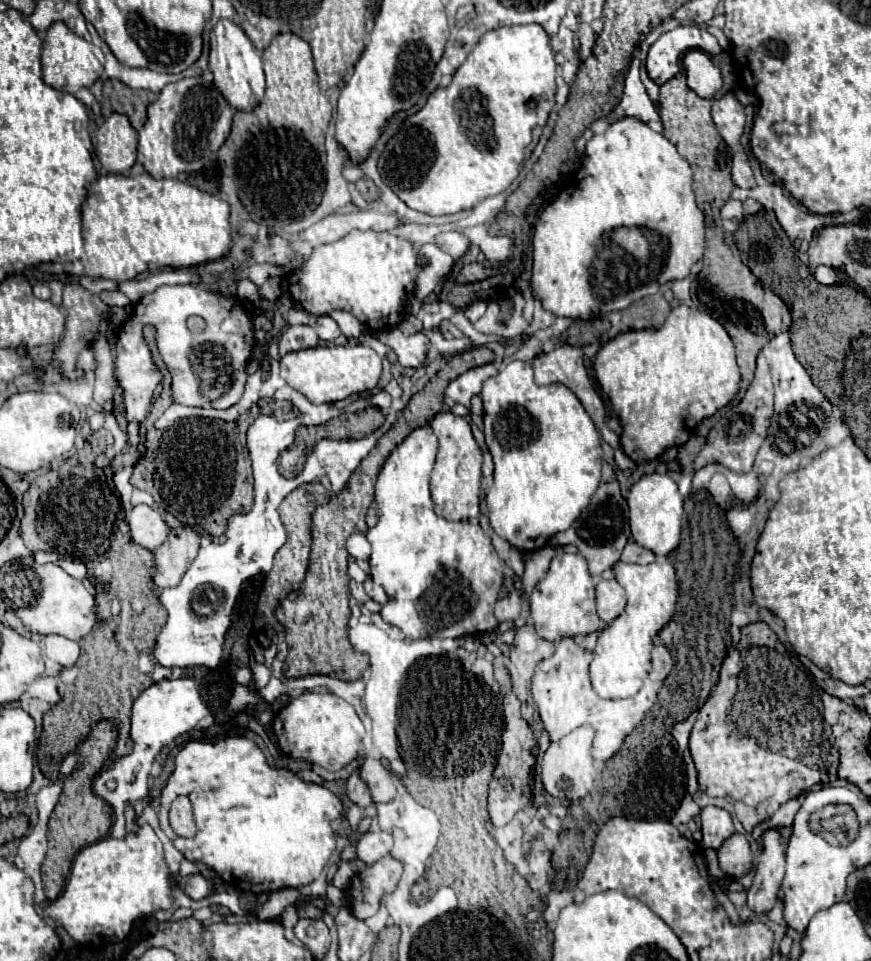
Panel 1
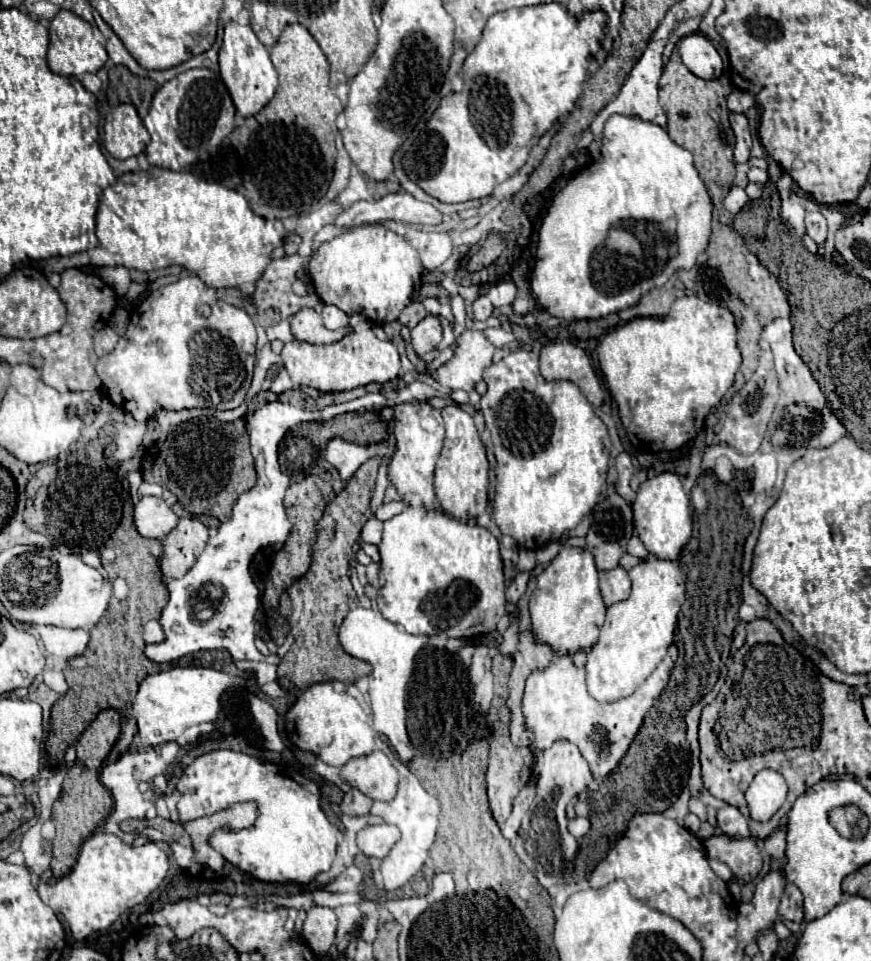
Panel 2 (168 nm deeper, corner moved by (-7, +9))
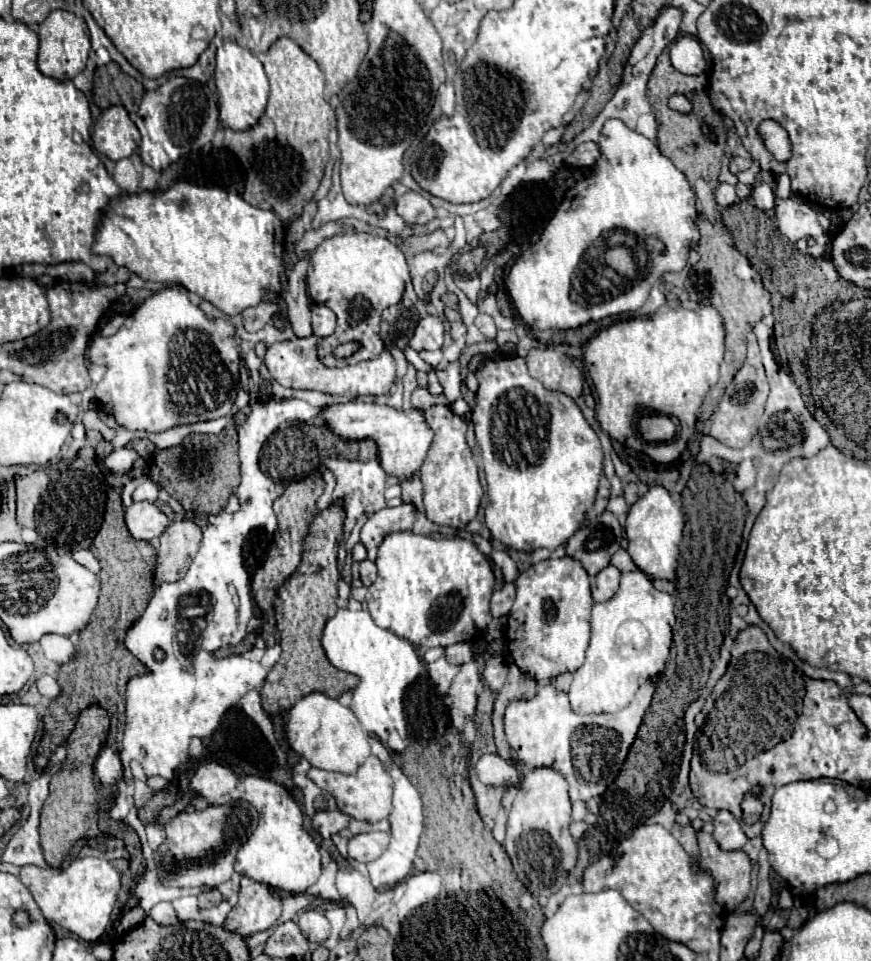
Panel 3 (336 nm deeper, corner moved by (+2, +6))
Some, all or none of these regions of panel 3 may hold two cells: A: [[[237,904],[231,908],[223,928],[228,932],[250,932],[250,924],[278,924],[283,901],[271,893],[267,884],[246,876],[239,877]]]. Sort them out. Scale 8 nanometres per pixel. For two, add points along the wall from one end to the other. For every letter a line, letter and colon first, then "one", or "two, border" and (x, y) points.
A: one

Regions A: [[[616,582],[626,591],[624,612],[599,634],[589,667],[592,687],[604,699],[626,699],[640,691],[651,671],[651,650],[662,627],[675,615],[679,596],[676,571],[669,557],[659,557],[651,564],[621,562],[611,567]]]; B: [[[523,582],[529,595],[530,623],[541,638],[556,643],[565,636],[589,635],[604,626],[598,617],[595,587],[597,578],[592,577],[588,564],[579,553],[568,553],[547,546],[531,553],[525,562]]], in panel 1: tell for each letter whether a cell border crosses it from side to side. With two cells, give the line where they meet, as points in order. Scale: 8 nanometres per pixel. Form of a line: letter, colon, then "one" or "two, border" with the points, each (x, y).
A: one
B: two, border (558, 550), (553, 555), (548, 569), (537, 581), (530, 594)

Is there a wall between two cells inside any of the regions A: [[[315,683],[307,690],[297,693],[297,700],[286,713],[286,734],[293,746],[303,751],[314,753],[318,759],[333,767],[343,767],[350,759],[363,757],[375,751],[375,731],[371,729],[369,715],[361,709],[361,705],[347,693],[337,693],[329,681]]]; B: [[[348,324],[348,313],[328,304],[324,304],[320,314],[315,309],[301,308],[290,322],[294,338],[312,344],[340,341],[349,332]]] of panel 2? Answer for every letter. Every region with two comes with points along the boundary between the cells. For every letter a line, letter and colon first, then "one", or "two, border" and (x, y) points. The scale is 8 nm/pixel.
A: one
B: two, border (321, 314), (322, 323), (329, 329), (347, 328)

